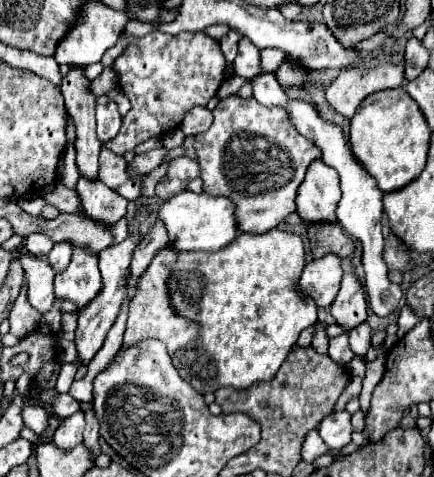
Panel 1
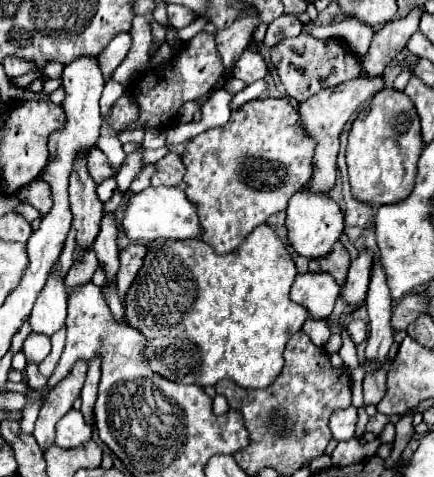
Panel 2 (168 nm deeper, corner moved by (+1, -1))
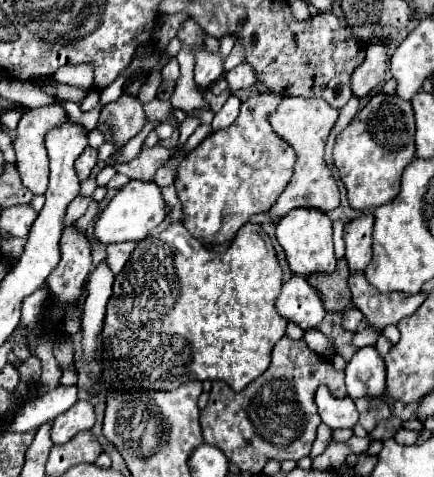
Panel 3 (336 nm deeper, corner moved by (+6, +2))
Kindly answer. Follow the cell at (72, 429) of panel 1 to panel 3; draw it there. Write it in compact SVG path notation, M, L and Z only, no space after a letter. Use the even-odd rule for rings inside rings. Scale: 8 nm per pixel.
M76 401L66 413L58 415L52 425L52 443L68 443L74 435L92 429L94 409L88 401Z

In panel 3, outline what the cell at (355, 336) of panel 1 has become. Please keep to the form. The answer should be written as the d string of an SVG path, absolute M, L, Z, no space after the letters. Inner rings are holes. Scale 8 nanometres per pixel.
M354 307L354 309L348 309L348 311L344 313L344 317L342 317L342 327L344 327L346 331L354 333L354 331L358 329L360 321L362 321L362 313Z

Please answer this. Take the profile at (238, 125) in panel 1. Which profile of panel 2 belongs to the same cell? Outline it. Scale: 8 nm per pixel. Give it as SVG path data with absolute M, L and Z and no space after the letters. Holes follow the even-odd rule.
M259 98L233 112L225 126L205 130L187 142L183 152L183 164L187 170L183 178L187 182L185 196L195 204L195 208L199 208L203 242L211 244L215 252L227 254L235 250L255 226L263 224L271 214L285 210L289 198L311 178L315 140L303 134L297 120L297 110L287 102L287 98Z

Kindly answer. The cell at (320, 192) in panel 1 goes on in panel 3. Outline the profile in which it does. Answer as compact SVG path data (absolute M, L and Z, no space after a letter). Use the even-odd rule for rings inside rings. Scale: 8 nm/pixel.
M292 209L276 227L276 239L286 251L292 273L308 275L316 271L332 273L336 269L332 221L318 209Z

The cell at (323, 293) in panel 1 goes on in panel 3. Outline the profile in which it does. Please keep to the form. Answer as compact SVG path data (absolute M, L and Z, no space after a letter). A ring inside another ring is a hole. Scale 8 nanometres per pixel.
M294 275L282 285L282 293L276 301L276 309L288 321L298 323L302 329L316 327L326 315L320 293L312 289L304 277L298 275Z

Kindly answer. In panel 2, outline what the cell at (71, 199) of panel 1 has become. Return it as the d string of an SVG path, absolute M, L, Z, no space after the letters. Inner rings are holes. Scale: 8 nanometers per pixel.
M35 180L31 184L27 184L25 188L15 190L15 194L11 194L27 204L31 204L33 208L37 208L41 214L47 214L51 208L51 188L45 180Z

